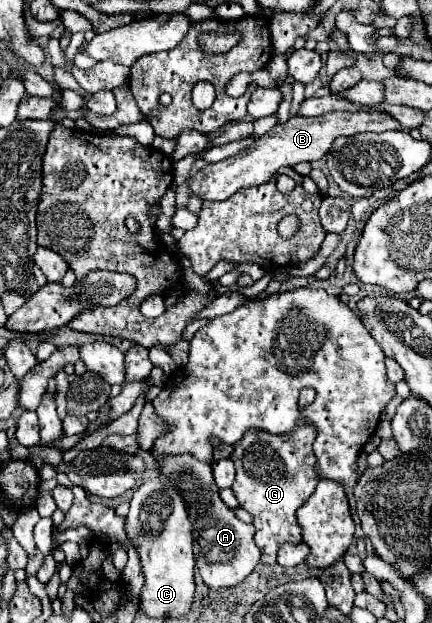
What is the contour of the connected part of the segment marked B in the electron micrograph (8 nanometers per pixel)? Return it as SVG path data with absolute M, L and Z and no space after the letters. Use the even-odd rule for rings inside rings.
M327 112L317 118L297 116L289 118L285 124L273 126L263 138L255 140L249 148L241 150L237 156L231 156L227 160L221 160L217 164L207 164L195 172L195 176L189 178L189 194L197 196L201 200L221 202L231 198L237 190L249 188L249 186L261 186L269 182L279 168L283 166L295 166L299 162L315 162L323 158L339 136L353 136L361 132L385 132L385 130L401 130L399 122L389 118L389 114L377 114L377 112Z

